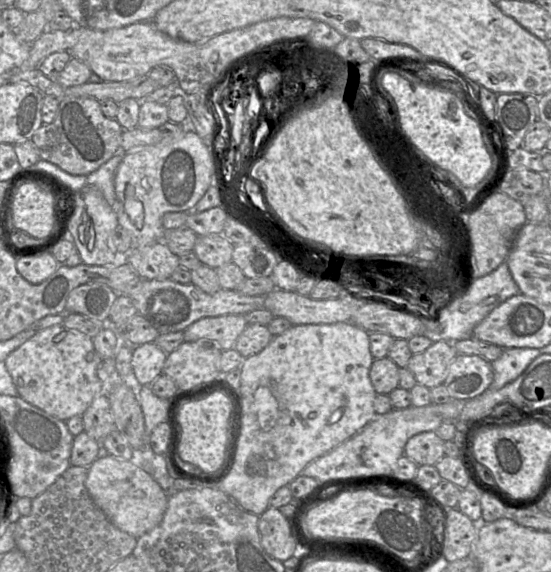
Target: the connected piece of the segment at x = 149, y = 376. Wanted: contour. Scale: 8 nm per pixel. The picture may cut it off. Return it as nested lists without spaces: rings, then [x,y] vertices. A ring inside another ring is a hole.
[[[154,342],[133,346],[132,369],[141,385],[151,386],[162,374],[167,355]]]

